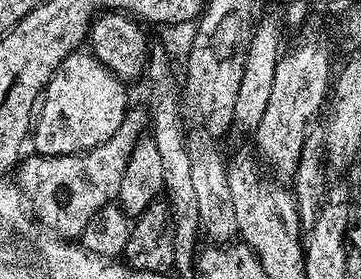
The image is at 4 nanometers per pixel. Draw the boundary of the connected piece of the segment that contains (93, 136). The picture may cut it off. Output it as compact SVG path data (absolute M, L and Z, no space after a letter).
M69 53L40 98L40 108L32 125L33 152L44 156L71 156L104 143L120 127L128 110L125 88L122 78L101 65L93 53Z

